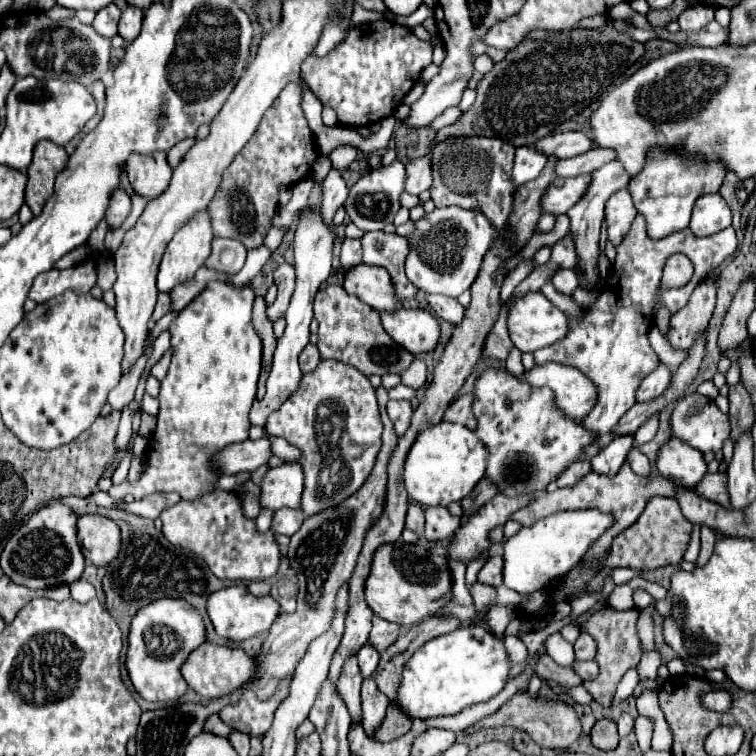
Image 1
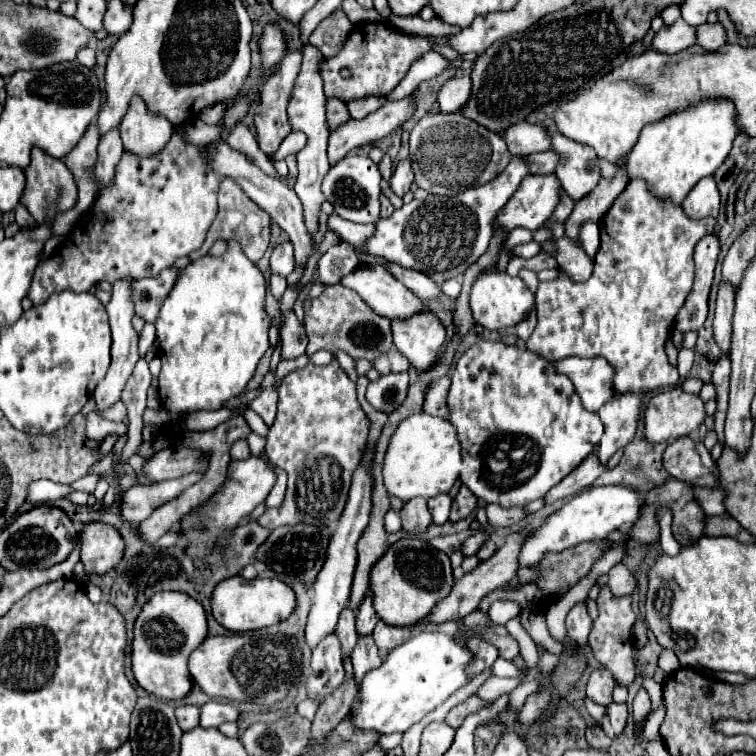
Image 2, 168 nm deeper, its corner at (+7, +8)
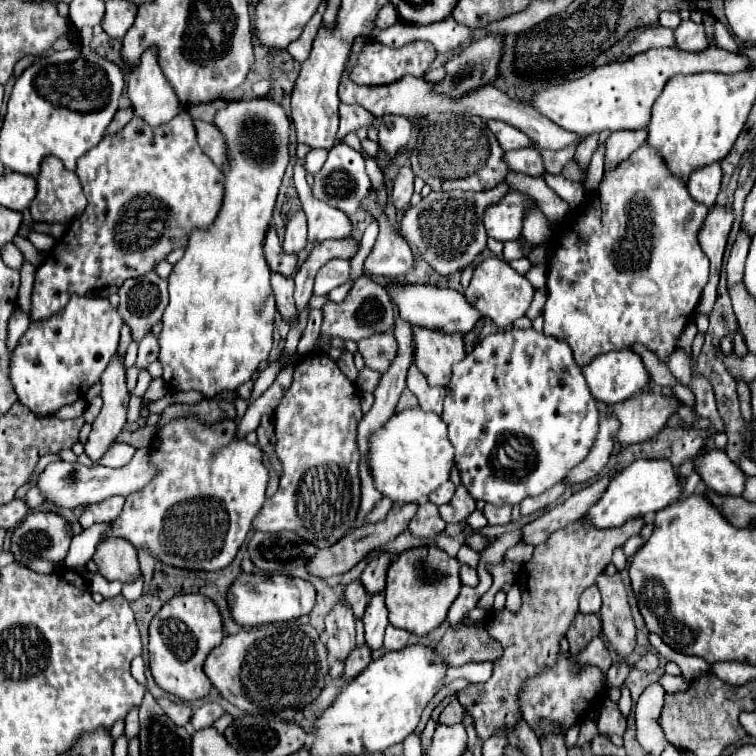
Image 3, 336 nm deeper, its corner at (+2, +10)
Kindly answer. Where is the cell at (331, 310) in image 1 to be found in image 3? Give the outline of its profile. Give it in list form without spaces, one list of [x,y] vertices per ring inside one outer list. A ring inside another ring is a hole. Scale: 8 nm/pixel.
[[[361,275],[349,295],[341,301],[341,303],[327,303],[323,307],[325,319],[321,325],[321,335],[317,339],[317,347],[323,347],[325,353],[329,351],[329,339],[339,337],[339,339],[365,339],[371,337],[373,333],[389,333],[393,331],[393,319],[395,319],[395,311],[393,311],[393,303],[389,299],[389,293],[385,291],[385,287],[381,287],[377,281],[373,281],[369,275]]]

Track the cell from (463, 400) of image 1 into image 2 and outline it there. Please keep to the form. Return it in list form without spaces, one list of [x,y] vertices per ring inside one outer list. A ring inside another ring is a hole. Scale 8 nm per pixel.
[[[450,377],[438,379],[428,387],[426,401],[424,401],[424,413],[434,415],[434,417],[442,417],[442,419],[448,417],[448,403],[446,403],[448,387],[450,387]]]

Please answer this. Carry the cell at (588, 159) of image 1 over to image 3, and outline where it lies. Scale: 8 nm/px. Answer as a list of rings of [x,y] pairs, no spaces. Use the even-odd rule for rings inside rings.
[[[533,147],[505,153],[505,163],[509,165],[509,169],[531,175],[531,177],[541,177],[541,173],[545,171],[543,161],[541,161],[541,153]]]

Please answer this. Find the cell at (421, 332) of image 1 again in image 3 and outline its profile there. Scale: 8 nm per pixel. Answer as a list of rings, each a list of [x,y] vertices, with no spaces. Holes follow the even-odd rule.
[[[415,327],[415,365],[423,371],[429,385],[447,387],[451,379],[451,367],[459,363],[465,355],[463,335],[445,335],[439,331],[429,331]]]

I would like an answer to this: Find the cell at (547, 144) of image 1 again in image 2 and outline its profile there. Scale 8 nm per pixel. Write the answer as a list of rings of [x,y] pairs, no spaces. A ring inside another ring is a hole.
[[[528,121],[516,123],[504,133],[504,141],[512,155],[530,155],[552,149],[552,133],[544,125],[532,125]]]

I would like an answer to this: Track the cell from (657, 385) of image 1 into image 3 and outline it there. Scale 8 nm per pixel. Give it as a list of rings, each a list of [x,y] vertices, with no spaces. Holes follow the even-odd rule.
[[[603,417],[599,421],[599,431],[593,441],[593,449],[589,449],[585,461],[581,461],[581,465],[575,465],[569,471],[569,477],[565,477],[565,481],[569,481],[569,485],[589,481],[607,467],[607,459],[613,449],[613,433],[617,429],[619,429],[619,423],[613,417]]]

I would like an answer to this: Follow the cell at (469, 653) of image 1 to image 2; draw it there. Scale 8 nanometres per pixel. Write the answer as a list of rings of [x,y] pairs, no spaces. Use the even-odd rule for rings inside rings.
[[[420,631],[388,653],[382,665],[370,671],[360,687],[358,705],[352,709],[354,725],[360,729],[376,729],[380,733],[406,731],[424,715],[432,713],[450,695],[468,685],[466,667],[474,661],[474,653],[460,645],[452,635],[442,631]]]

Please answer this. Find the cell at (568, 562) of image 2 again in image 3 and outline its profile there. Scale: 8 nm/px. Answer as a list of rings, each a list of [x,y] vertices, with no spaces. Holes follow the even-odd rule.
[[[633,517],[625,525],[617,529],[589,529],[589,525],[581,525],[581,519],[569,523],[549,539],[535,547],[533,557],[523,565],[525,571],[519,573],[521,587],[521,603],[523,607],[517,613],[507,609],[493,611],[485,623],[489,637],[493,637],[503,647],[503,655],[493,661],[493,675],[487,683],[467,685],[457,693],[457,699],[475,721],[477,735],[485,741],[493,735],[493,731],[501,725],[513,725],[519,713],[517,693],[521,691],[527,677],[537,675],[541,665],[553,665],[561,651],[561,639],[565,637],[573,617],[579,609],[579,595],[583,589],[595,583],[597,575],[611,563],[611,553],[617,545],[623,545],[631,535],[641,533],[647,525],[643,517]]]

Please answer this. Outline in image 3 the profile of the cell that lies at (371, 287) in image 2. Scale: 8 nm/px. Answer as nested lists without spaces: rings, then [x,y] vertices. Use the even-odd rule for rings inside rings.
[[[407,285],[407,287],[389,287],[389,297],[391,301],[397,303],[399,315],[407,321],[411,321],[417,327],[441,331],[441,333],[469,333],[477,321],[481,319],[481,313],[473,309],[463,293],[449,289],[449,287],[435,287],[435,285]]]

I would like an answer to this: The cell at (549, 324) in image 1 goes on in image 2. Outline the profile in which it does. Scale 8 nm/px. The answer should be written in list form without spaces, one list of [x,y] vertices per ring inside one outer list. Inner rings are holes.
[[[488,271],[486,275],[480,275],[472,287],[470,309],[478,325],[490,331],[498,331],[502,327],[514,327],[530,315],[534,309],[534,293],[520,277],[510,277],[502,271]]]

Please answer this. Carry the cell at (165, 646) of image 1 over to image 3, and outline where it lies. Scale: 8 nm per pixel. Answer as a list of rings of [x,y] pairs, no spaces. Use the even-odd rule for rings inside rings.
[[[177,595],[153,617],[149,627],[149,665],[155,683],[183,699],[203,699],[211,691],[211,681],[203,673],[205,657],[223,641],[223,619],[217,605],[205,595]]]

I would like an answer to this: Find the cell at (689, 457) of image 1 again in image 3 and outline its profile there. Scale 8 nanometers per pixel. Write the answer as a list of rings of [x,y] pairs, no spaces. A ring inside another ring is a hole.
[[[707,449],[705,453],[701,453],[697,459],[697,471],[703,477],[707,489],[711,489],[713,493],[723,497],[741,497],[747,475],[725,455],[725,451]]]

